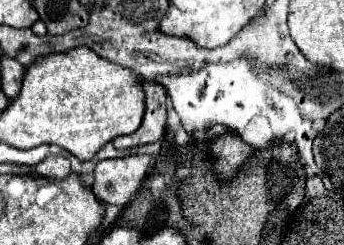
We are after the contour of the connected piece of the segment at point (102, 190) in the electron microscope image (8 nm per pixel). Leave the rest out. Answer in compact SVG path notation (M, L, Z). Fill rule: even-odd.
M128 155L98 161L94 169L96 179L92 191L100 201L124 207L142 189L152 169L154 169L152 155Z

